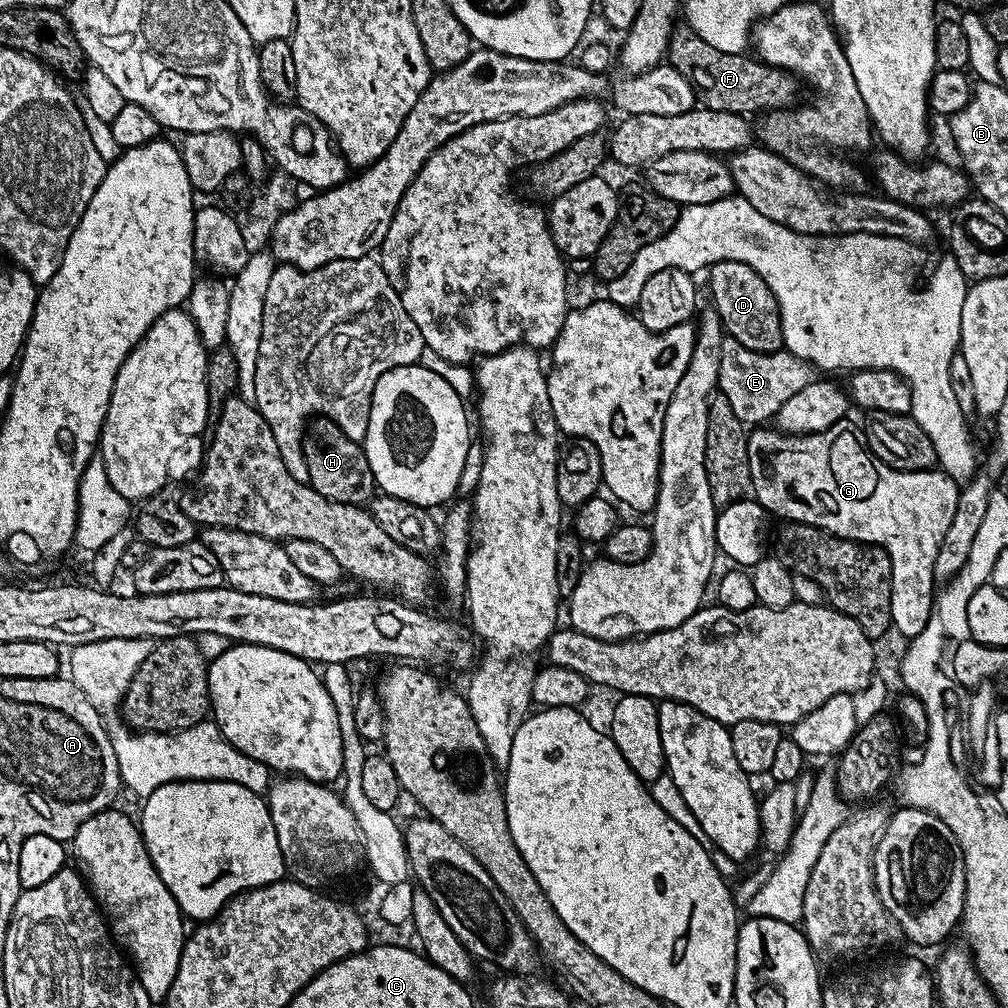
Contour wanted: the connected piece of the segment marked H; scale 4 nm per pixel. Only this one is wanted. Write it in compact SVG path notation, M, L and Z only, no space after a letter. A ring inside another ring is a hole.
M316 418L307 425L304 433L304 457L308 483L318 494L339 504L364 506L377 495L376 479L361 441L351 440L334 421Z

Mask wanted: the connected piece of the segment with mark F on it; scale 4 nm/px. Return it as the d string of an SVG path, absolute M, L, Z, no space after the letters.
M684 22L677 23L676 27L672 29L672 37L668 43L666 60L667 63L674 66L674 70L678 70L678 74L682 74L682 78L686 78L692 83L699 103L710 110L739 112L741 114L749 114L748 112L760 112L759 114L764 114L777 110L787 110L799 101L796 99L800 96L802 84L792 73L787 72L784 68L775 68L774 66L765 64L763 60L752 54L717 50L702 38L698 38L698 34L693 28L688 27L687 23Z

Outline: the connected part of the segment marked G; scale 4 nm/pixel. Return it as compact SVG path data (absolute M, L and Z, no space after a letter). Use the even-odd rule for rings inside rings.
M841 422L805 436L789 434L772 426L757 427L748 437L754 499L773 517L784 516L780 518L788 522L813 524L835 536L885 548L892 559L894 577L894 591L890 598L892 628L905 638L921 636L934 614L934 558L938 558L938 546L942 546L950 518L954 518L961 485L943 470L897 472L868 449L867 431L861 425L859 428L848 423Z

